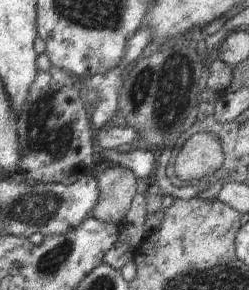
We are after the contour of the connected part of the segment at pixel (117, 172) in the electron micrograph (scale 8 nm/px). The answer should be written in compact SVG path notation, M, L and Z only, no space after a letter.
M112 164L94 178L97 180L100 194L89 217L118 224L129 211L137 194L135 173L129 168Z

